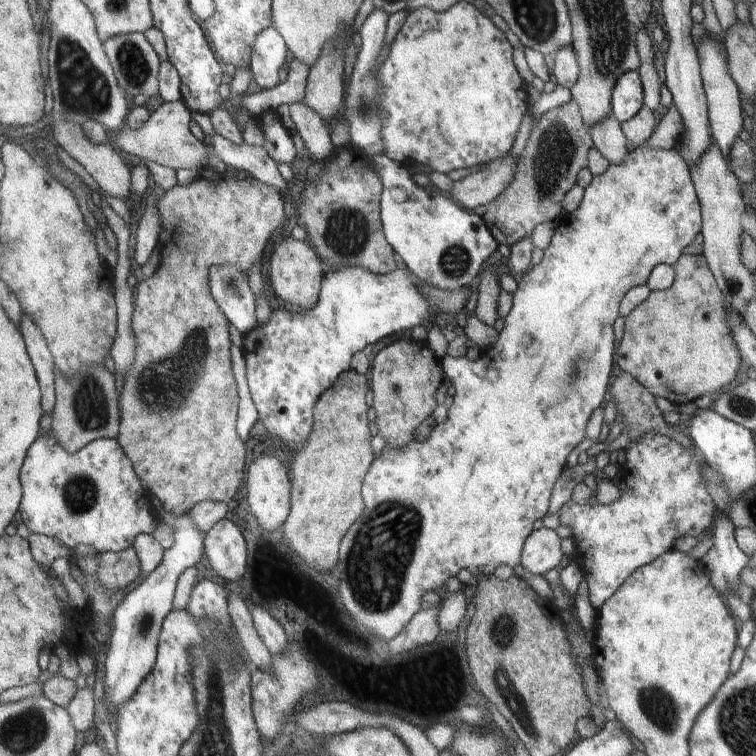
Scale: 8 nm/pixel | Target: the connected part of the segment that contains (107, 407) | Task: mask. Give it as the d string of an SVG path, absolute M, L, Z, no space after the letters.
M102 363L84 364L73 376L68 378L60 367L55 368L57 378L58 404L54 410L52 432L60 442L73 453L77 453L91 442L98 439L117 439L121 431L121 395L116 388L114 373Z

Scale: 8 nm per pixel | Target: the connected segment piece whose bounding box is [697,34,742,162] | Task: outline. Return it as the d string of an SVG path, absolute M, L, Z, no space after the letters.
M710 34L704 36L697 48L697 55L699 56L699 67L707 98L711 135L727 162L730 147L735 138L738 137L740 129L742 129L741 92L734 79L730 76L727 54L722 41L716 41Z

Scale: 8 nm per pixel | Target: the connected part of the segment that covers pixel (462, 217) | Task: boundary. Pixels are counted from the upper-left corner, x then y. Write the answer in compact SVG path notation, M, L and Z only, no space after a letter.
M387 154L371 155L369 160L373 162L373 169L382 177L385 184L382 198L383 223L388 240L396 249L399 259L404 260L410 270L429 285L447 291L470 288L470 284L484 271L484 264L488 262L488 258L494 256L496 250L500 248L499 240L492 234L484 216L472 214L470 210L458 206L452 198L446 198L440 192L420 186L414 180L414 175L408 172L408 165L394 160Z

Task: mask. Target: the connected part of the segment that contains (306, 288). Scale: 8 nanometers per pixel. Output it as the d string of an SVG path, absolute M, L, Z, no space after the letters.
M294 236L284 239L275 246L271 257L271 276L277 294L296 308L316 308L323 291L324 274L326 274L324 263L311 242Z

